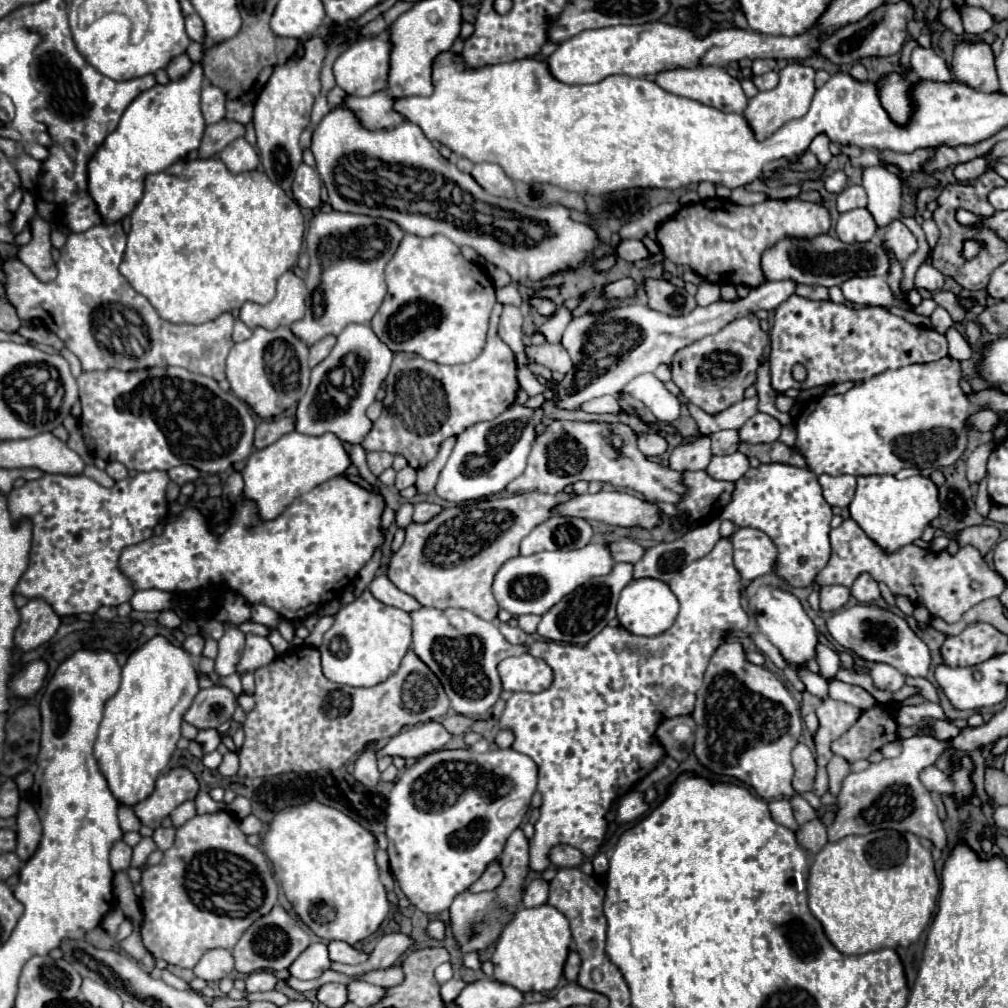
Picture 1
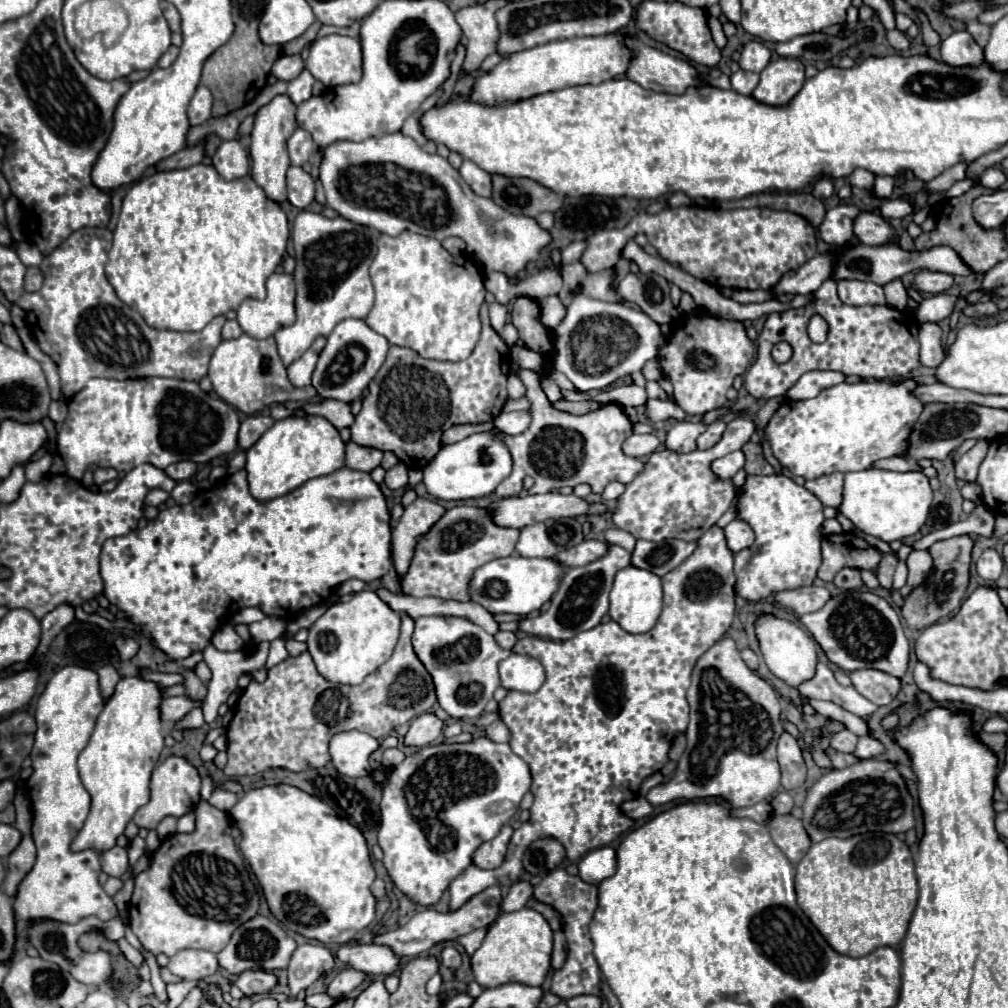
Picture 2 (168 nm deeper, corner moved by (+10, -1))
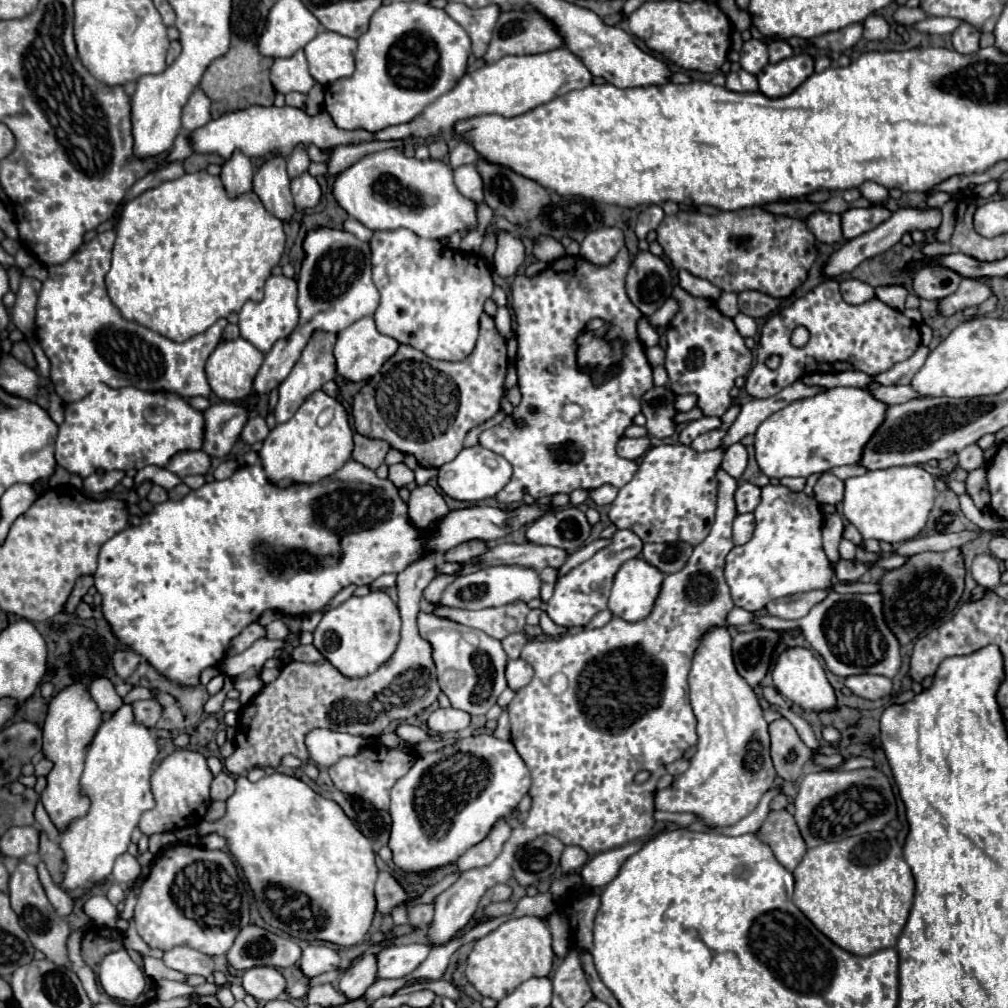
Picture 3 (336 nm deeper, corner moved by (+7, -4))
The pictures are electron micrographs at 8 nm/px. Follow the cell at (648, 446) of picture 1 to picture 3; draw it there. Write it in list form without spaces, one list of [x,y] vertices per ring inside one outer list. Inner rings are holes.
[[[623,437],[619,443],[617,443],[617,453],[625,459],[641,459],[651,447],[651,441],[649,437],[639,437],[639,439],[629,439],[629,437]]]

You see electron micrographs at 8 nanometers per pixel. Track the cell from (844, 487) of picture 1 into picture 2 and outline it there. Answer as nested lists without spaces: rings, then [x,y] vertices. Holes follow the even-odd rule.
[[[834,472],[834,474],[808,480],[806,488],[822,502],[822,506],[838,508],[842,502],[842,480],[844,480],[844,474]]]

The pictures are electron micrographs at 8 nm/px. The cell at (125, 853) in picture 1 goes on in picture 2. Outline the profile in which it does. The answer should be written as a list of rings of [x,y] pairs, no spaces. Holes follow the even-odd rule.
[[[114,846],[114,848],[106,850],[100,856],[100,862],[102,862],[102,872],[106,872],[108,876],[116,876],[116,878],[126,876],[126,872],[130,868],[128,866],[128,854],[120,846]]]

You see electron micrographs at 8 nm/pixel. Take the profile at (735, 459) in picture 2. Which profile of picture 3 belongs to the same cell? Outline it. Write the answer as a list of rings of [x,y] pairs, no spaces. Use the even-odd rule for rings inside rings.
[[[741,443],[727,447],[721,469],[725,473],[729,473],[733,479],[739,479],[743,475],[743,471],[747,469],[747,449]]]

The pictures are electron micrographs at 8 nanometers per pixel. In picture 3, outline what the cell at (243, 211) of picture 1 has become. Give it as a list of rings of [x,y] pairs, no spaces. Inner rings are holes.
[[[197,171],[197,173],[185,173],[179,179],[173,181],[163,181],[161,185],[147,189],[145,193],[141,193],[139,197],[131,199],[125,203],[119,225],[115,229],[117,239],[115,239],[115,247],[113,247],[113,259],[111,259],[111,269],[105,275],[105,283],[107,283],[107,293],[113,301],[113,305],[121,311],[121,315],[129,321],[137,321],[157,333],[161,333],[163,337],[171,339],[171,341],[187,341],[203,331],[207,331],[217,319],[227,317],[229,313],[239,313],[239,309],[247,303],[247,301],[261,301],[263,299],[263,285],[267,281],[267,277],[271,275],[271,269],[281,261],[281,255],[285,251],[285,231],[283,231],[283,221],[277,219],[273,213],[269,213],[265,209],[265,205],[261,203],[259,195],[253,191],[247,191],[235,199],[231,199],[221,183],[221,179],[217,175],[209,175],[207,171]]]

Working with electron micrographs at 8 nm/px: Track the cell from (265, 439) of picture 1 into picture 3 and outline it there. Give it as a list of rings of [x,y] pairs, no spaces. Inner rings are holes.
[[[251,417],[245,423],[243,431],[241,431],[241,439],[245,443],[249,443],[249,445],[253,445],[257,441],[263,441],[267,435],[269,435],[269,425],[267,425],[267,421],[263,417]]]

